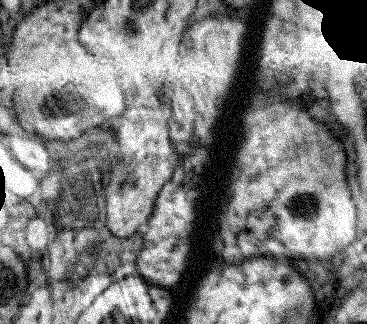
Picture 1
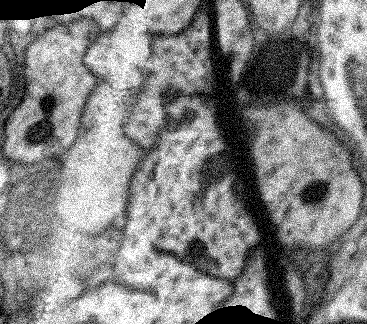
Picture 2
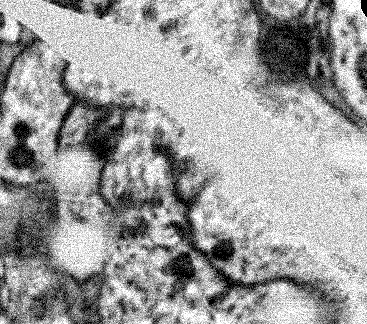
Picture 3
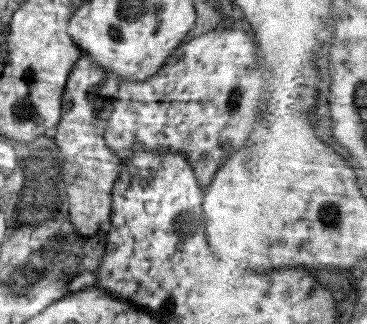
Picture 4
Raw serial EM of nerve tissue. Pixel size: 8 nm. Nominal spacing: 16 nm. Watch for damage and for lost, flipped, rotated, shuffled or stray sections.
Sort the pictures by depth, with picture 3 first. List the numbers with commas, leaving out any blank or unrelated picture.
3, 2, 1, 4

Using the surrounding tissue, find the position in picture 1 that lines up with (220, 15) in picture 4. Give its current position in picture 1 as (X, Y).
(220, 0)

